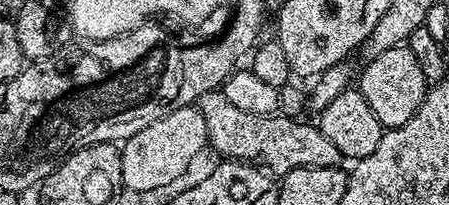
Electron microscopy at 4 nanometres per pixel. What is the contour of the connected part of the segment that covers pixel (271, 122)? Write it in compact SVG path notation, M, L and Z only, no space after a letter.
M222 90L206 92L197 101L197 107L205 118L210 147L215 147L220 157L254 164L279 178L298 168L340 167L341 157L337 146L333 146L333 142L329 142L329 138L325 138L314 123L303 124L302 119L291 119L282 114L249 114L249 110L233 106Z

